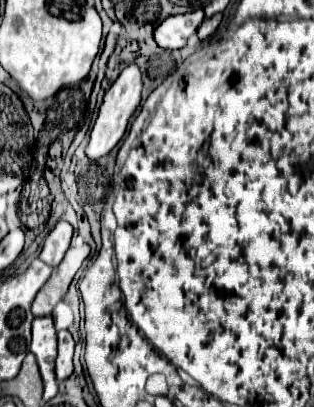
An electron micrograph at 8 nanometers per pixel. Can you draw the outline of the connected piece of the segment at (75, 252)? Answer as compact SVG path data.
M79 245L79 247L71 247L67 253L65 253L65 259L61 261L59 267L53 269L51 277L47 279L45 287L37 293L33 305L31 305L31 313L35 317L45 317L45 315L51 315L53 307L65 297L67 289L69 289L69 283L73 281L75 273L79 271L81 263L87 259L89 255L89 245Z

